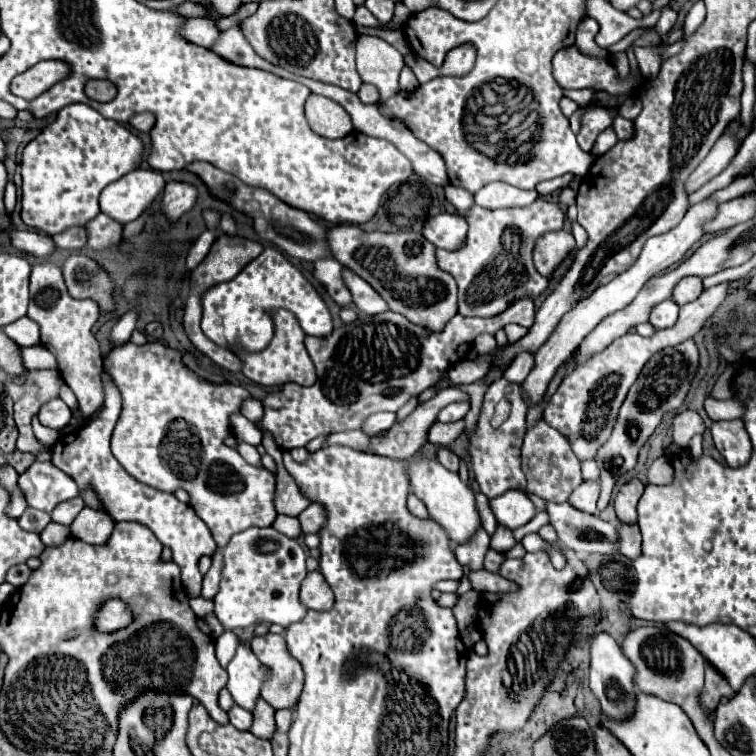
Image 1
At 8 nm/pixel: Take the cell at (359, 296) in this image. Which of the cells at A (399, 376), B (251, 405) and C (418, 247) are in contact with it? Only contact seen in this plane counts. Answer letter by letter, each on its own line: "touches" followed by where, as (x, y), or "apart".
A: touches (371, 314)
B: apart
C: touches (368, 284)

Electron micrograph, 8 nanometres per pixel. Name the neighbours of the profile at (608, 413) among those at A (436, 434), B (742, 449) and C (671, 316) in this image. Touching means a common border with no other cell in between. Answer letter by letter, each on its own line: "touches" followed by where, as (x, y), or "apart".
A: apart
B: apart
C: touches (673, 324)

